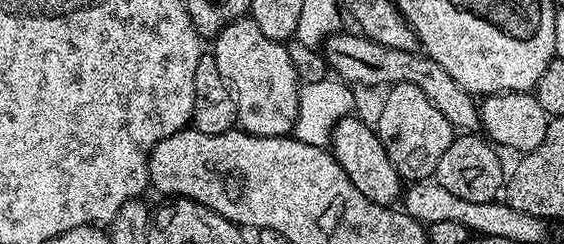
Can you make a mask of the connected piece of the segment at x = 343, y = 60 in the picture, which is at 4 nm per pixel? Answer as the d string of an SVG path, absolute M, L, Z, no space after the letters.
M339 31L330 36L324 46L326 64L331 70L334 69L339 78L351 87L358 85L382 85L389 87L400 83L412 83L432 99L432 103L439 108L444 119L453 125L458 131L474 131L482 124L480 105L467 89L460 87L436 59L426 56L425 52L419 51L396 51L396 47L384 47L372 39L362 36L357 31Z

